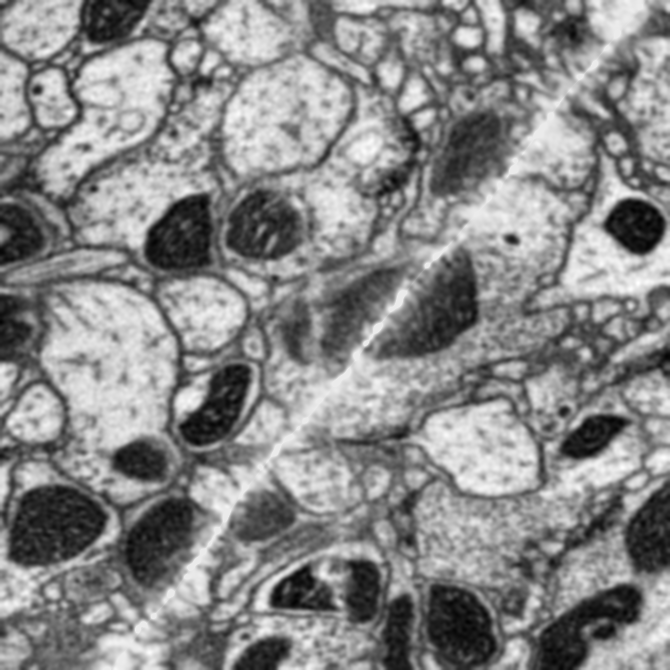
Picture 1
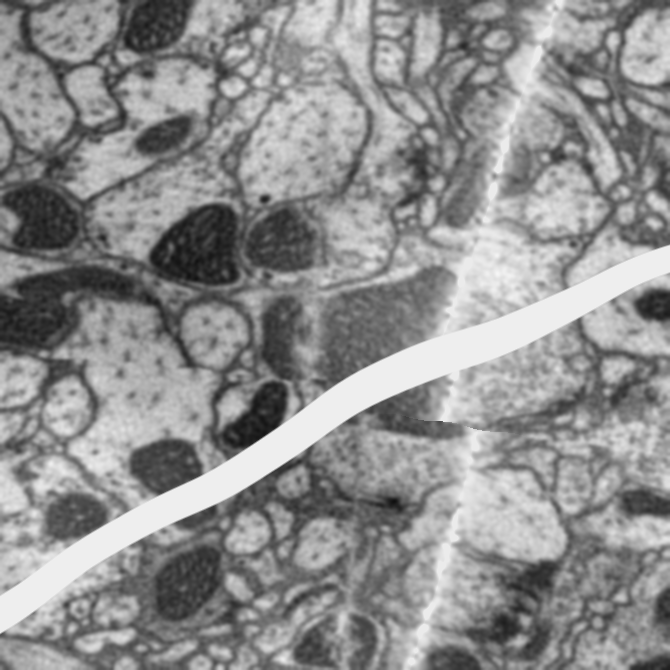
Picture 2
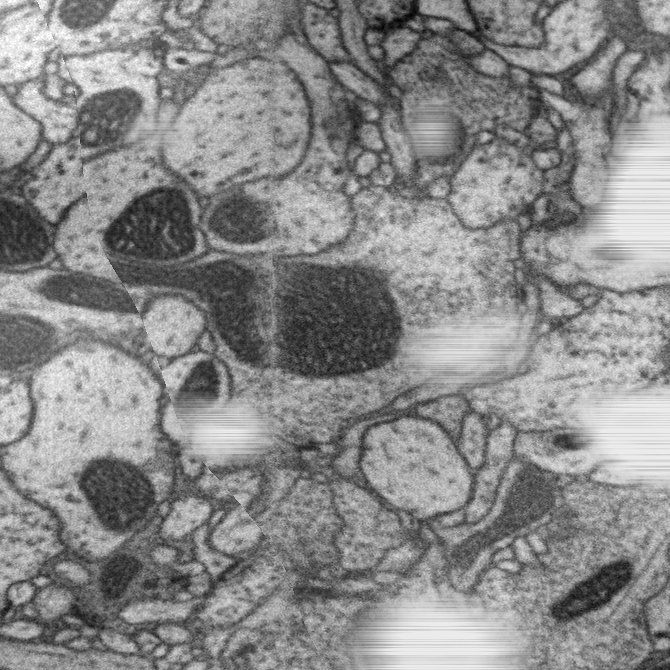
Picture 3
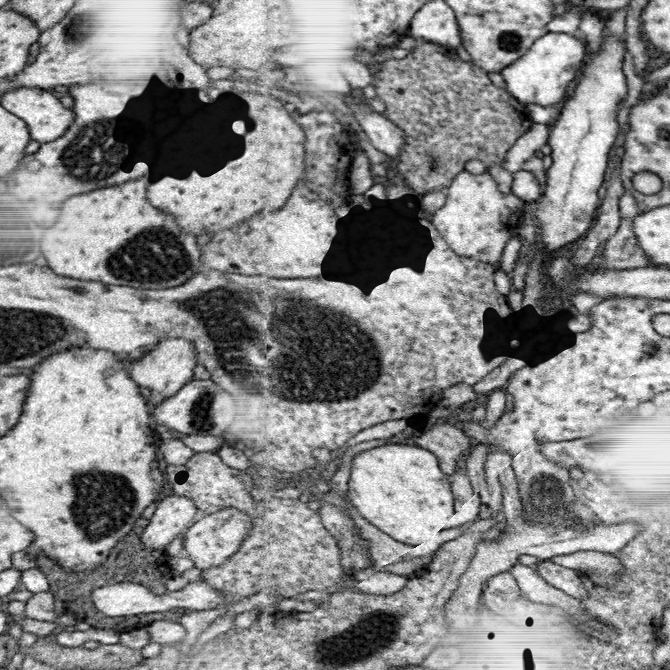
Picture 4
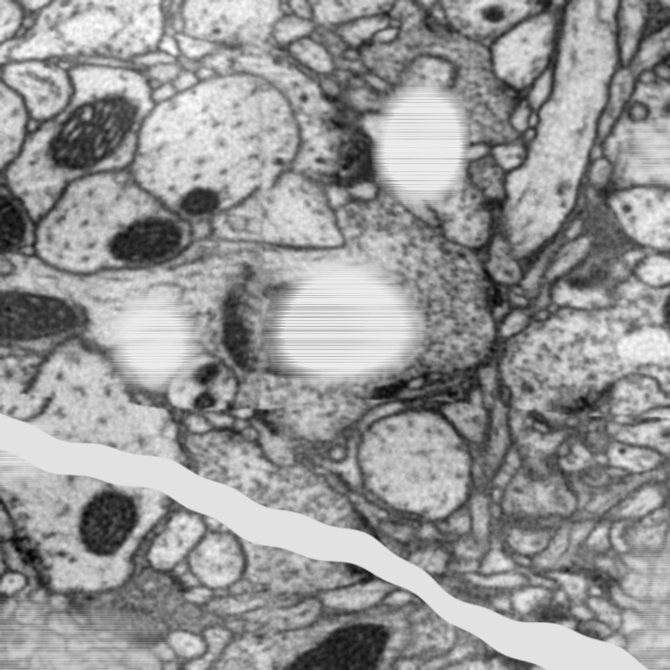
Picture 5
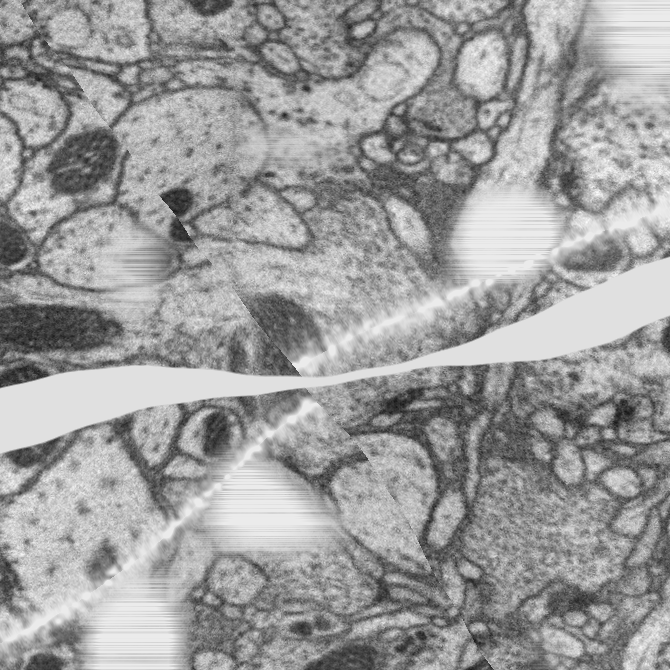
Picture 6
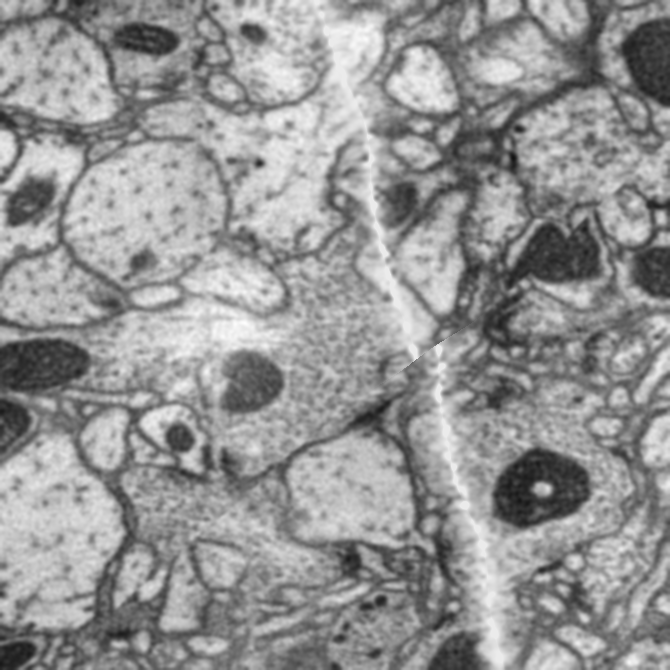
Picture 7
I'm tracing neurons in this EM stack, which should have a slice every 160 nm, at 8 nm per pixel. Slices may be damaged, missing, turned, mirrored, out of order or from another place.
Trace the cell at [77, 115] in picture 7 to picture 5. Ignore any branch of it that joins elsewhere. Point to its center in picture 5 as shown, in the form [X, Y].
[111, 6]

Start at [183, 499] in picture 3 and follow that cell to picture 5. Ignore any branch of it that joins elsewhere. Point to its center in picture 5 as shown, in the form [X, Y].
[182, 531]

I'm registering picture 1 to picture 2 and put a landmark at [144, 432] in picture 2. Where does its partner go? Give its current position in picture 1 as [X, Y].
[116, 433]

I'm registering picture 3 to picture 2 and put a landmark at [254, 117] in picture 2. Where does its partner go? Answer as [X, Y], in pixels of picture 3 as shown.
[195, 87]

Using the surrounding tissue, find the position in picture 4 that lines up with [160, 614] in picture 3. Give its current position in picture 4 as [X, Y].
[141, 607]

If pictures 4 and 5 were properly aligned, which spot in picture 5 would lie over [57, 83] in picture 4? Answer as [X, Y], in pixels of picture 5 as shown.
[51, 51]

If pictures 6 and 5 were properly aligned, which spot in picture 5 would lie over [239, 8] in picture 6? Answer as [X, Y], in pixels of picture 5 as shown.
[263, 4]

